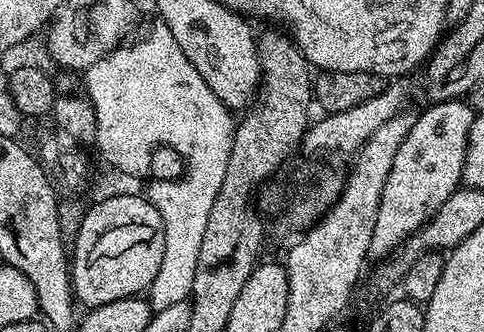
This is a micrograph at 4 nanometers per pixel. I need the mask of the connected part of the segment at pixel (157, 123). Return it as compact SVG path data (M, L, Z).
M154 21L154 26L138 42L133 41L126 41L105 58L91 64L83 74L83 90L95 112L95 146L101 149L106 167L123 173L148 175L151 156L160 146L175 148L185 161L185 173L180 178L171 181L152 179L145 188L145 196L159 212L164 226L163 261L147 291L150 306L155 312L159 312L172 304L186 301L193 293L195 267L204 229L211 207L218 198L219 188L222 187L227 172L227 160L231 156L235 118L229 107L219 100L219 96L215 96L215 92L207 88L207 80L203 80L203 76L195 72L191 60L183 56L183 48L175 44L175 36L171 36L171 28L167 28L167 24Z

